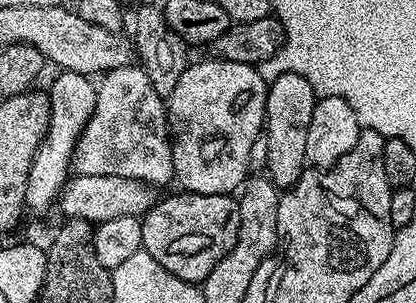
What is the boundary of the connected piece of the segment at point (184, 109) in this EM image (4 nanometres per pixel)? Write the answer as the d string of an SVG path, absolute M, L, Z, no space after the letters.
M209 59L187 64L184 75L176 82L165 102L169 118L169 134L172 138L172 159L177 184L187 193L200 195L233 194L247 180L251 172L248 155L252 155L252 143L263 136L266 123L266 91L268 81L258 74L253 65Z

